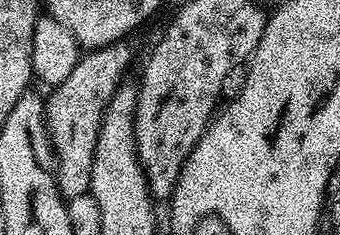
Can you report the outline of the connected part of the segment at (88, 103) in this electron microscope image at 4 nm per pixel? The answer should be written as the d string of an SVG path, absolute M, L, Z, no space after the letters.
M127 40L115 41L104 49L93 49L81 56L79 63L70 71L69 77L62 79L47 94L44 107L44 121L48 125L48 137L52 141L52 151L56 155L56 186L65 199L77 197L90 190L90 171L94 167L94 151L100 134L100 124L106 107L125 80L124 72L132 65L132 49Z

